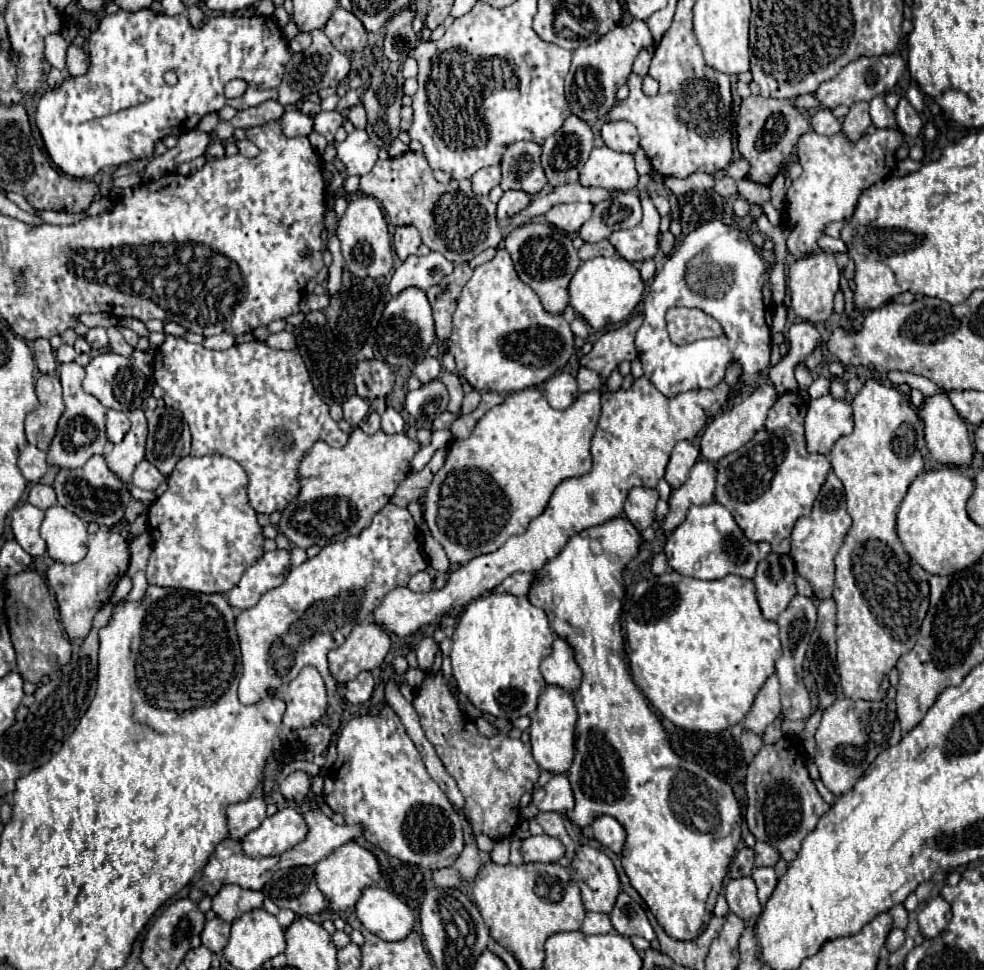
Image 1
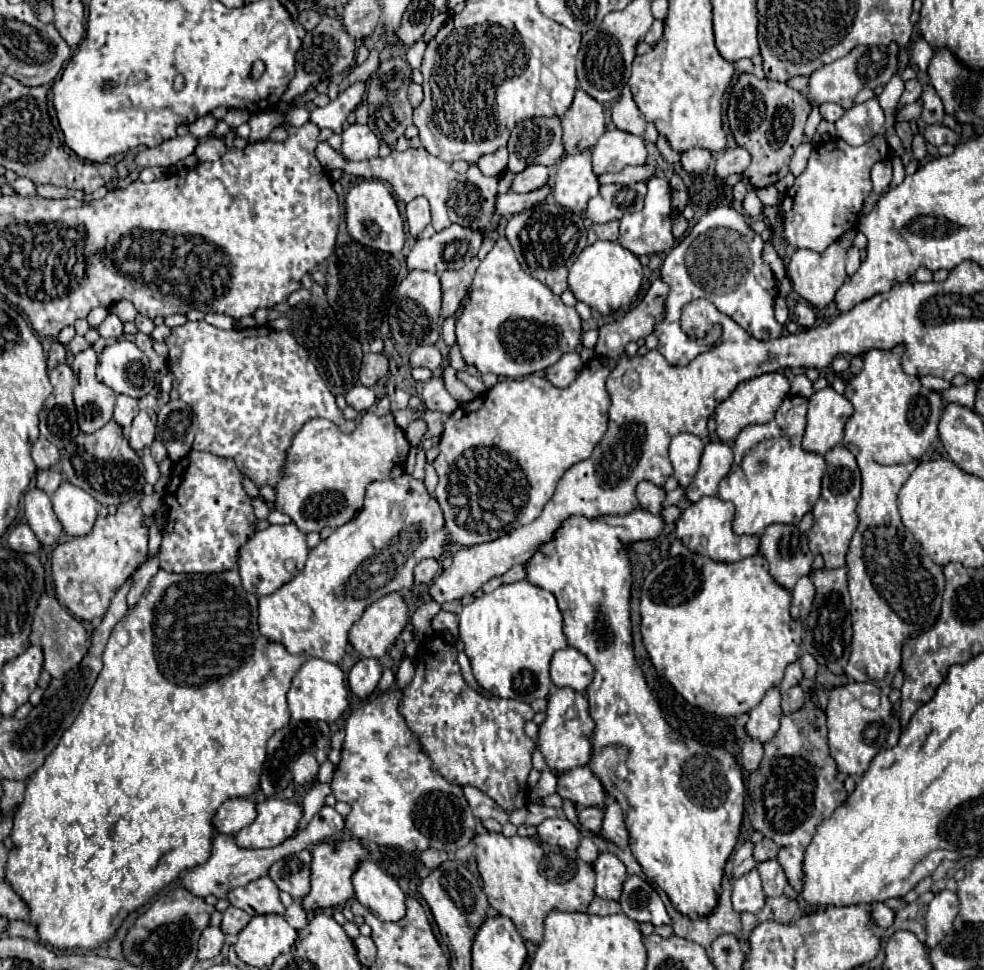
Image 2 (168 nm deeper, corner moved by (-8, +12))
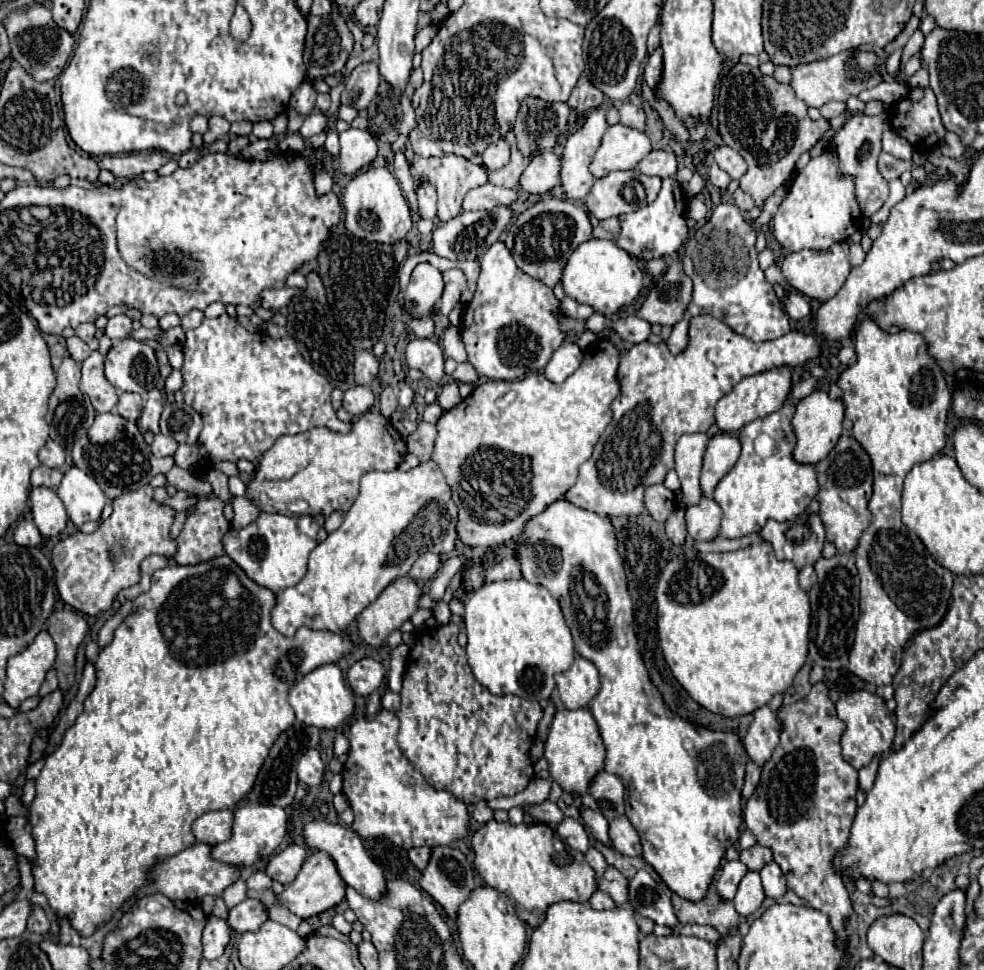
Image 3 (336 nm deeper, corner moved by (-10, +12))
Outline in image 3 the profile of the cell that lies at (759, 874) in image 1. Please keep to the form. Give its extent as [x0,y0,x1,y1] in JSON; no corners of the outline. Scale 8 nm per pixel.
[760,862,786,900]

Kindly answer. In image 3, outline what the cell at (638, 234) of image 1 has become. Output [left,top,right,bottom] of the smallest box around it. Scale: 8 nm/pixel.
[616,178,688,260]

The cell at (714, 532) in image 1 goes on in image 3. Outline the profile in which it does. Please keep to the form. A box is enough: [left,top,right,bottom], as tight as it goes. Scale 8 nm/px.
[686,498,722,540]

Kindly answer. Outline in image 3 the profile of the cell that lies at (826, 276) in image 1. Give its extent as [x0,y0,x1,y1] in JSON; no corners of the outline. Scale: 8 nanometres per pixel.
[782,242,850,302]

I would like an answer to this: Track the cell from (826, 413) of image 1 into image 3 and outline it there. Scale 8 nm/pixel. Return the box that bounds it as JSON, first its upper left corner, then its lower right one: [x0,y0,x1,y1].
[792,390,844,464]

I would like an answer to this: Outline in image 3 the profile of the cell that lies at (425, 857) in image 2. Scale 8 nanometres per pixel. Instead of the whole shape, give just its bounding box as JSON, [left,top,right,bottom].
[408,848,432,870]

